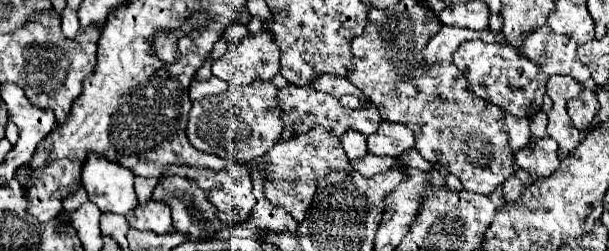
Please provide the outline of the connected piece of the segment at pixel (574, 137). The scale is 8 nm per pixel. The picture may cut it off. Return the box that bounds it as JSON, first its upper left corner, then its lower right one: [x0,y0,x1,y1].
[547,88,581,160]

